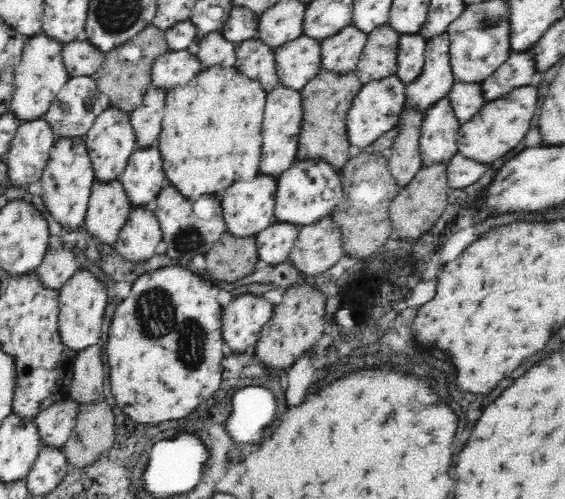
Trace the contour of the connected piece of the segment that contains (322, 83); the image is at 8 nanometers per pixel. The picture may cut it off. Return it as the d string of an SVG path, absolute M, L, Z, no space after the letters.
M321 69L320 73L300 91L304 115L298 135L297 161L322 161L332 166L336 174L342 173L344 166L351 159L352 143L347 130L347 113L362 87L363 84L353 72L337 74Z

